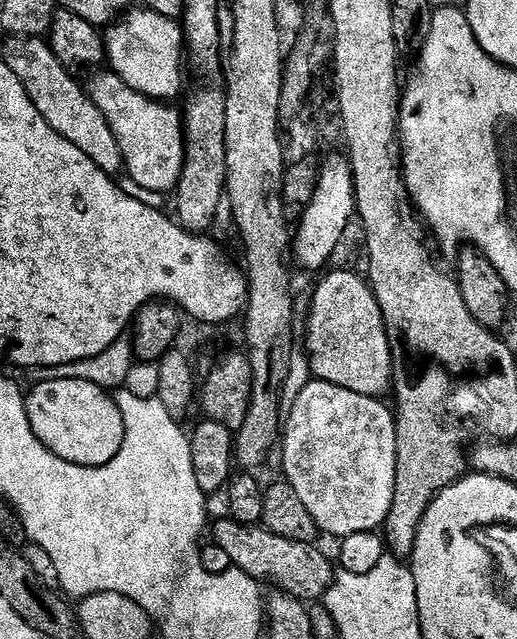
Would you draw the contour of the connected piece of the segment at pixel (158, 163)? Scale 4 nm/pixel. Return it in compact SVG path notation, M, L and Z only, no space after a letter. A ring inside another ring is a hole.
M111 70L106 76L97 76L87 84L91 102L111 126L119 142L124 175L129 175L145 192L169 192L181 181L185 161L185 129L183 116L168 103L150 100L149 97L131 90L123 78Z

